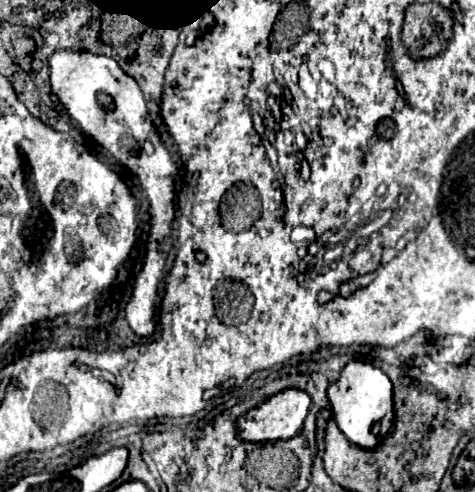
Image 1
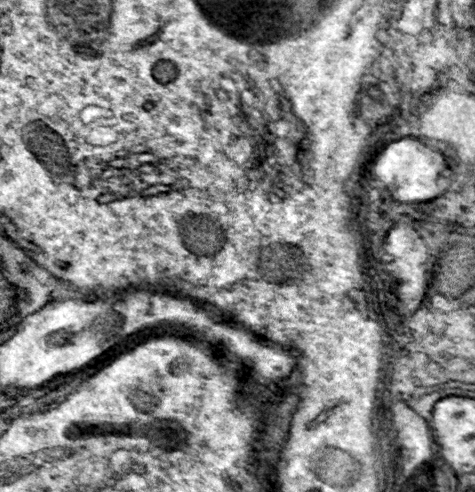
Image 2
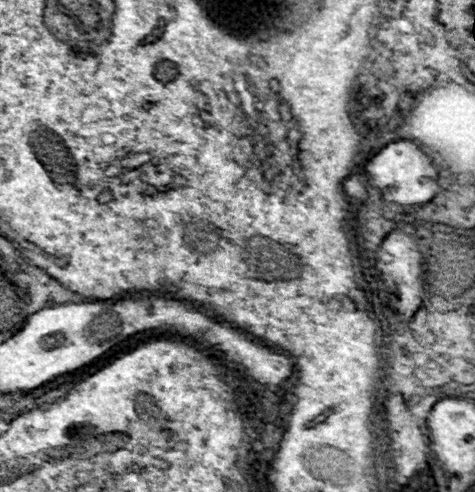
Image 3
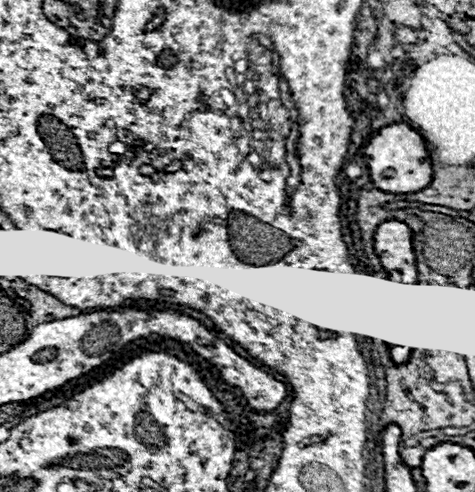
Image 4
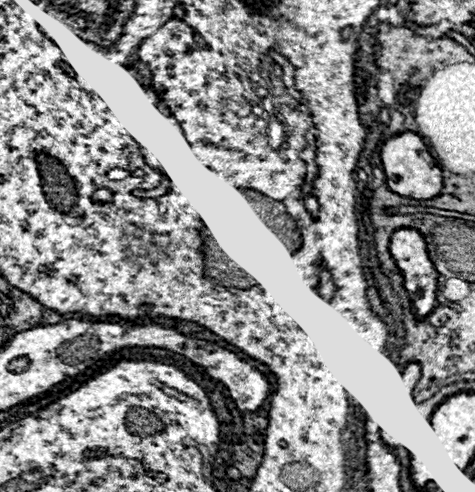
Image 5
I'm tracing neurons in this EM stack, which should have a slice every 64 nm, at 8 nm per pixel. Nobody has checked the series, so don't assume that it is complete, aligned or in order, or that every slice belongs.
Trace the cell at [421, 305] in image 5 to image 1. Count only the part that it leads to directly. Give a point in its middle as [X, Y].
[280, 418]

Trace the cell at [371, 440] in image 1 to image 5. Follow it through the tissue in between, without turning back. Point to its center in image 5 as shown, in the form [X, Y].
[410, 171]

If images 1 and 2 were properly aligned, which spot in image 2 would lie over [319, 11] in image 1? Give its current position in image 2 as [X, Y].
[33, 105]

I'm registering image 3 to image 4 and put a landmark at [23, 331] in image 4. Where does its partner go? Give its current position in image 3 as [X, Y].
[24, 318]

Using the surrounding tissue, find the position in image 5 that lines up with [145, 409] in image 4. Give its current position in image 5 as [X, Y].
[136, 401]

